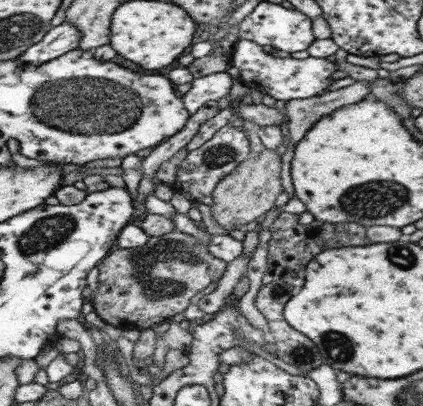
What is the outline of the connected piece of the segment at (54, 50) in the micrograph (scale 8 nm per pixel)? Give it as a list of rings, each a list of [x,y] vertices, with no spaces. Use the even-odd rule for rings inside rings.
[[[62,21],[57,26],[51,26],[38,43],[30,45],[18,57],[22,65],[42,65],[46,61],[56,59],[67,51],[76,49],[80,33],[68,21]]]

